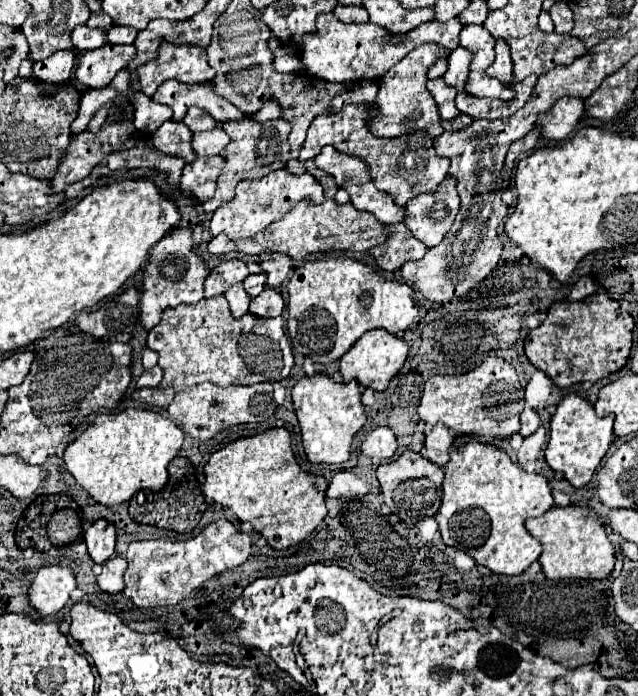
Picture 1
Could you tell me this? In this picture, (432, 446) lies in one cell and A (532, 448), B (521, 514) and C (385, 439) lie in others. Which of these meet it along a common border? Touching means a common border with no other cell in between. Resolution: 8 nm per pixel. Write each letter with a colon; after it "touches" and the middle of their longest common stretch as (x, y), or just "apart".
A: apart
B: touches (449, 456)
C: apart

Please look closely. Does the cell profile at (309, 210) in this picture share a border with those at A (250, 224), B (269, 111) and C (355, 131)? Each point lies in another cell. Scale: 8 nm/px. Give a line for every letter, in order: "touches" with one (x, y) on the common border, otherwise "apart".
A: touches (268, 224)
B: apart
C: apart

